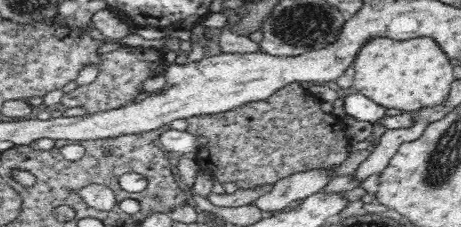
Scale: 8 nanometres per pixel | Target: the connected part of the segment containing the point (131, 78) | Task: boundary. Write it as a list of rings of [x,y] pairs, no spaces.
[[[122,45],[114,52],[101,54],[101,66],[95,80],[88,85],[77,86],[77,89],[64,93],[61,103],[66,108],[82,106],[87,113],[96,114],[96,112],[112,110],[132,102],[134,98],[141,96],[140,87],[144,80],[163,74],[166,64],[162,51],[163,49]]]

